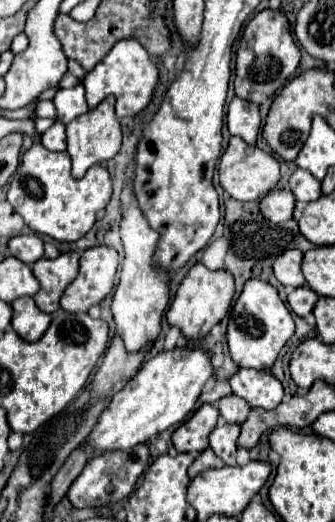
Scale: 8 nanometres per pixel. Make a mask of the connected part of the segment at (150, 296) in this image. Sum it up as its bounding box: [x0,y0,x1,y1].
[112,200,170,354]

